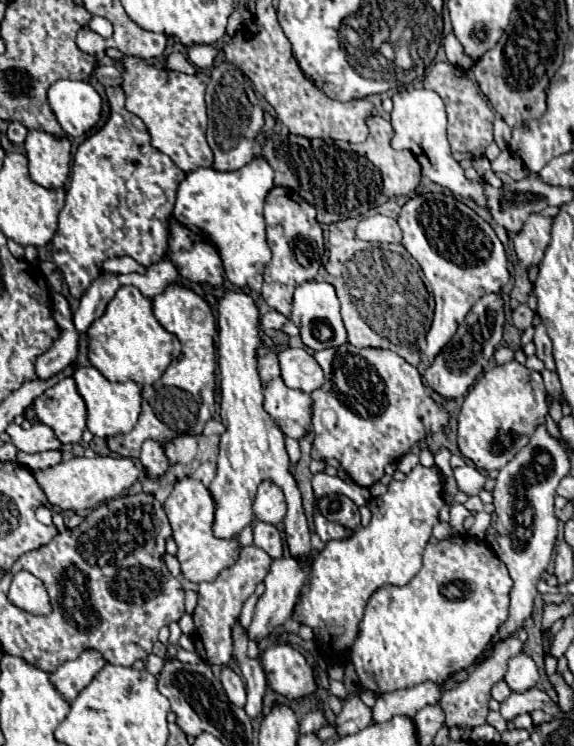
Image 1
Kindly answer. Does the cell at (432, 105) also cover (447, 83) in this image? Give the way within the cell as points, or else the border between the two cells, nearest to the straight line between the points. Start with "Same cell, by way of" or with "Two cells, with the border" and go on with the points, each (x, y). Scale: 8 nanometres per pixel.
Two cells, with the border (421, 86), (424, 86), (427, 90), (433, 90), (443, 99), (448, 118), (447, 140), (449, 141), (453, 158), (459, 162)

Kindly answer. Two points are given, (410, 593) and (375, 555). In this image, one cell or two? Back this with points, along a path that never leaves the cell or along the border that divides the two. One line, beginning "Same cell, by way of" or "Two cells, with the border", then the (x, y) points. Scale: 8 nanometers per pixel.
Two cells, with the border (367, 605), (369, 598), (375, 590), (388, 585), (405, 586), (405, 584), (408, 584), (415, 577), (415, 574), (421, 570), (423, 552), (425, 551)

